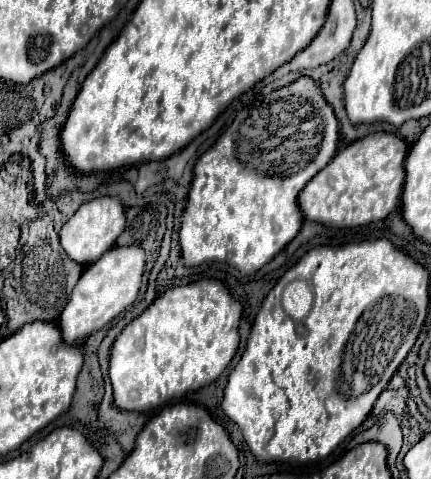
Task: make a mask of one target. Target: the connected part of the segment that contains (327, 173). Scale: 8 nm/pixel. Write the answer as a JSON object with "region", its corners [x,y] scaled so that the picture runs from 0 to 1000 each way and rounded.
{"region":[[[914,278],[849,282],[775,324],[775,332],[696,399],[691,420],[710,457],[766,474],[835,474],[896,457],[928,424],[947,303]]]}

